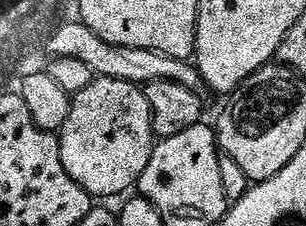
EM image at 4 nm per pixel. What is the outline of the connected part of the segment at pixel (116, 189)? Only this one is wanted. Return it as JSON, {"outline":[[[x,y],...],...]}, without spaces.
{"outline":[[[96,77],[85,91],[74,94],[69,119],[65,119],[65,127],[57,136],[65,171],[95,199],[134,190],[145,167],[149,167],[151,150],[157,141],[151,130],[146,92],[128,81],[108,77]]]}

